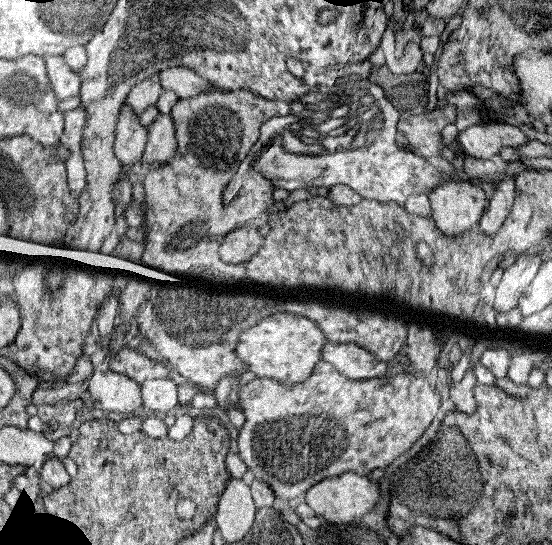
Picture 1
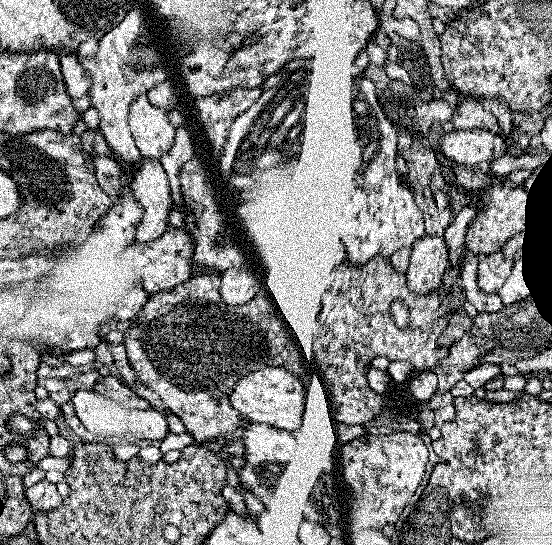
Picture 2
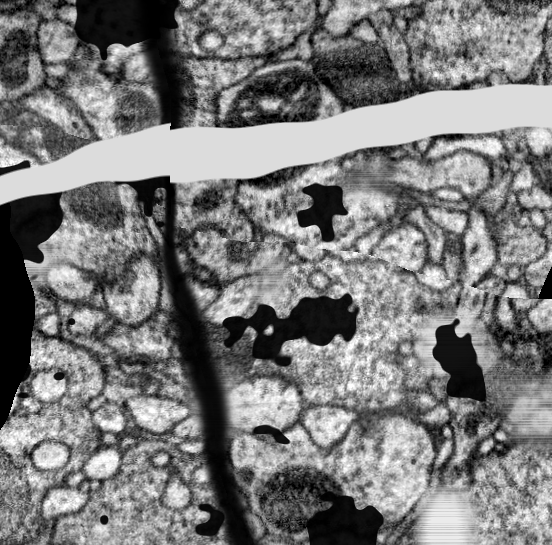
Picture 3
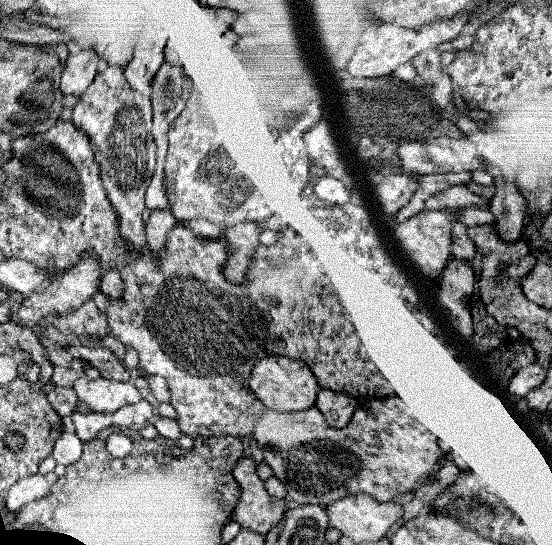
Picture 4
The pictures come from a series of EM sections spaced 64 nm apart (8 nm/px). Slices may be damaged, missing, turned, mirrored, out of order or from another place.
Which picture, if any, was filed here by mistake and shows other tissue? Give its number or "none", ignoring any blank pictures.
none

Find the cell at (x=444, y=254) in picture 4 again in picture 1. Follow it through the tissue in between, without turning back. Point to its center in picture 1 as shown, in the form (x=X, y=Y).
(x=456, y=206)

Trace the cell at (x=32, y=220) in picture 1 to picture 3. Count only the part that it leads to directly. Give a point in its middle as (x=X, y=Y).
(x=102, y=214)

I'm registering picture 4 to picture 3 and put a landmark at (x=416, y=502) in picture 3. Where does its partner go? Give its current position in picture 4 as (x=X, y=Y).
(x=435, y=470)

